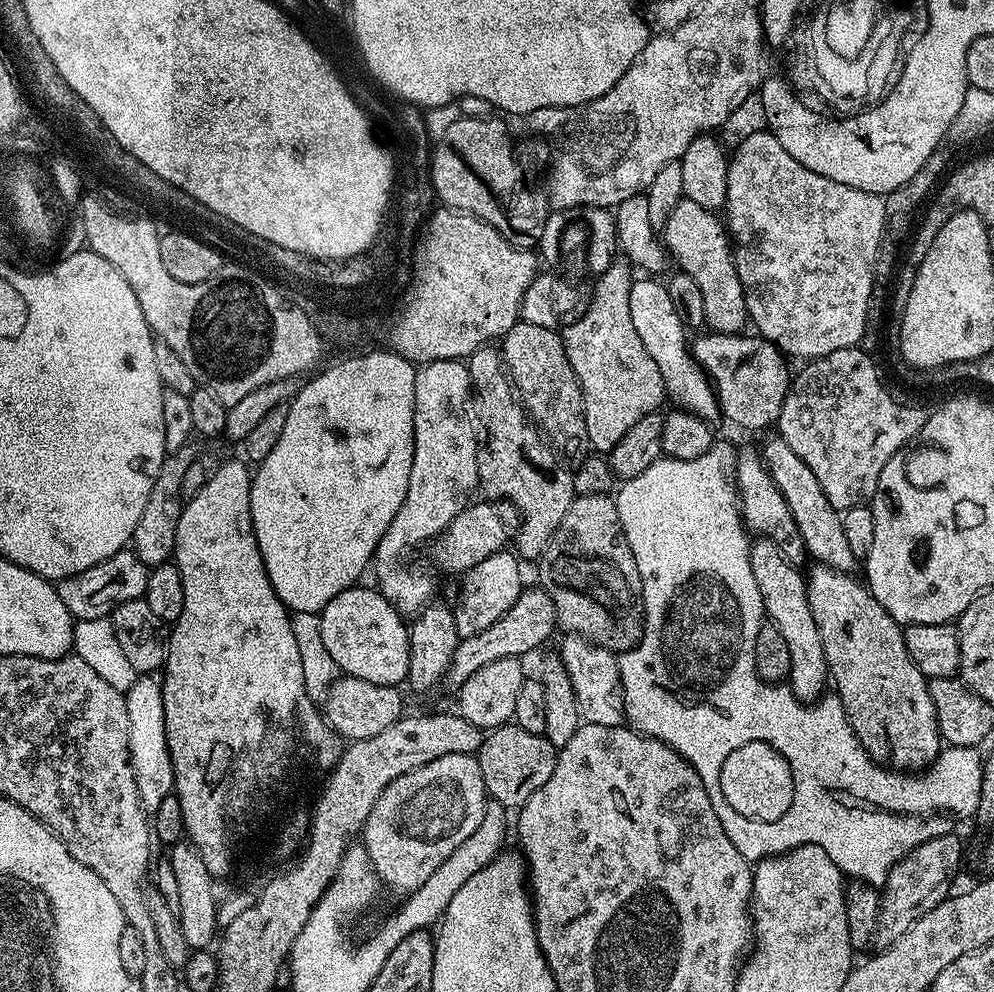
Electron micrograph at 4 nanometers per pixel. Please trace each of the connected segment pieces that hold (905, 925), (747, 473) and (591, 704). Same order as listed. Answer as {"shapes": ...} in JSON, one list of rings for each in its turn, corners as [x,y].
{"shapes":[[[[948,833],[924,842],[891,868],[887,882],[882,885],[874,939],[877,945],[893,944],[910,930],[910,926],[914,926],[914,922],[918,922],[918,918],[922,918],[922,914],[930,914],[934,906],[948,899],[962,860],[962,844],[958,837],[957,833]]],[[[748,448],[737,455],[734,479],[745,529],[757,537],[772,540],[775,544],[781,545],[789,560],[799,561],[800,554],[802,556],[805,551],[804,543],[796,530],[796,523],[790,514],[790,506],[786,506],[786,498],[782,498],[774,478],[768,473],[768,467],[764,465],[763,455],[757,449],[755,452],[754,449]]],[[[571,634],[563,637],[558,657],[569,675],[579,719],[585,724],[621,726],[624,719],[623,693],[620,691],[620,663],[609,648],[600,648],[589,640]]]]}

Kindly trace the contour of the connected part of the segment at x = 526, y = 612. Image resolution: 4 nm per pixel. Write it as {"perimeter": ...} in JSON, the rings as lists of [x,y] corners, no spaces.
{"perimeter":[[[539,586],[525,587],[514,602],[514,606],[510,606],[510,610],[506,610],[506,614],[498,618],[498,622],[486,626],[482,634],[474,634],[461,639],[460,645],[454,650],[446,684],[449,684],[452,690],[459,690],[466,682],[466,678],[474,674],[474,670],[482,670],[482,666],[488,665],[489,662],[498,662],[498,658],[527,657],[527,652],[542,647],[551,638],[552,631],[557,631],[557,628],[556,611],[554,602],[550,602],[550,594],[546,594]]]}

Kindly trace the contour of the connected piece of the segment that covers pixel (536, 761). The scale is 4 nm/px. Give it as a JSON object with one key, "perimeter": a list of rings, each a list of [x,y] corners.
{"perimeter":[[[514,722],[491,729],[478,753],[485,793],[507,810],[519,810],[530,794],[546,786],[550,774],[554,774],[557,751],[545,735],[530,734],[530,730],[522,730]]]}

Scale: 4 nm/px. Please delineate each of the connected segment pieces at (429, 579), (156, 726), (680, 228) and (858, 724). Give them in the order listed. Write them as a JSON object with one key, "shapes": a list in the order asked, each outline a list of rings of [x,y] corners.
{"shapes":[[[[435,360],[429,364],[419,365],[414,382],[414,458],[410,466],[410,486],[406,486],[406,498],[394,522],[382,534],[376,547],[374,569],[376,568],[375,587],[400,611],[405,618],[415,617],[417,612],[433,603],[436,592],[436,580],[424,568],[416,564],[407,564],[412,548],[419,544],[427,545],[454,522],[456,515],[468,507],[472,491],[477,491],[478,462],[476,461],[476,442],[478,439],[478,420],[474,415],[474,389],[464,360]]],[[[140,674],[124,692],[126,714],[130,718],[130,754],[132,772],[138,782],[138,794],[144,811],[155,814],[162,800],[173,795],[176,779],[172,769],[170,750],[166,742],[166,714],[164,713],[164,685],[155,675]]],[[[683,199],[670,210],[670,218],[664,223],[662,229],[662,243],[670,253],[671,259],[677,260],[679,271],[690,274],[694,282],[698,282],[698,290],[702,290],[702,299],[706,301],[705,325],[713,332],[743,333],[749,323],[748,307],[744,301],[744,287],[738,278],[738,270],[734,259],[734,245],[726,231],[726,224],[720,220],[717,213],[710,208],[704,208],[698,202]]],[[[816,564],[813,567],[813,572],[810,571],[806,576],[806,583],[808,586],[808,601],[810,602],[810,610],[814,614],[814,622],[818,624],[818,634],[822,634],[822,650],[826,654],[826,666],[828,667],[828,675],[830,677],[831,683],[834,685],[836,683],[836,688],[834,688],[835,695],[840,697],[842,702],[842,710],[846,710],[846,718],[850,722],[850,726],[854,730],[854,734],[858,738],[858,742],[862,742],[862,746],[866,750],[866,754],[870,754],[870,758],[876,761],[877,764],[884,765],[885,768],[891,768],[893,770],[923,770],[928,767],[928,765],[933,764],[936,761],[937,756],[940,755],[942,751],[942,741],[940,738],[940,731],[938,730],[938,718],[936,717],[936,711],[934,710],[934,702],[930,698],[930,690],[928,689],[928,677],[922,674],[922,670],[918,670],[918,666],[914,666],[914,658],[910,658],[910,654],[906,650],[906,642],[904,641],[904,628],[897,624],[894,618],[890,618],[890,614],[886,614],[886,610],[883,608],[879,602],[873,598],[872,593],[868,591],[867,587],[863,583],[860,584],[855,579],[855,575],[849,574],[847,572],[839,572],[833,568],[828,568],[824,564]]]]}

